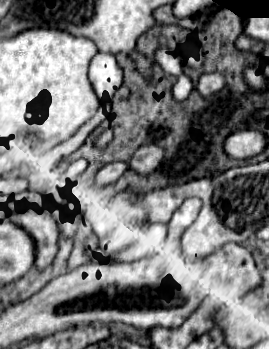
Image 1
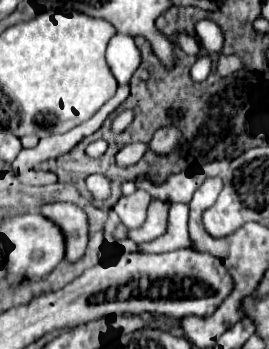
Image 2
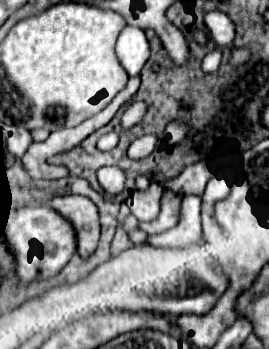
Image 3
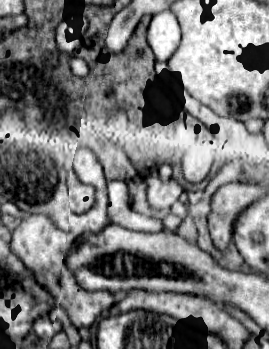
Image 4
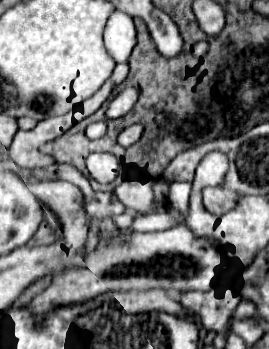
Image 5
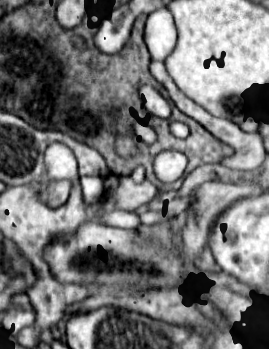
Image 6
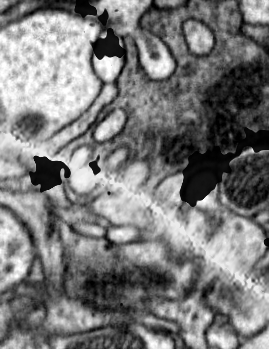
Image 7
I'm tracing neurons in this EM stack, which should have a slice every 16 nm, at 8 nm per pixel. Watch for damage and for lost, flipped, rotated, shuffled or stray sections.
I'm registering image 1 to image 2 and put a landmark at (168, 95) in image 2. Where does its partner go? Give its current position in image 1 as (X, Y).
(149, 113)

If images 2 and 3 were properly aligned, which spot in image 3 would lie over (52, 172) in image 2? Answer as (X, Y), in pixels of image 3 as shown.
(64, 165)

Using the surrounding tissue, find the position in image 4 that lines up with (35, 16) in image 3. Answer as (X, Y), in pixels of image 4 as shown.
(261, 5)

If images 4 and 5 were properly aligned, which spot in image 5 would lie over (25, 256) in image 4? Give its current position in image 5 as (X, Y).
(266, 238)

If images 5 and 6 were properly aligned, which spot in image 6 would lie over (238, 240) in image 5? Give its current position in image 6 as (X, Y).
(31, 231)

